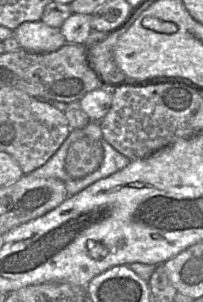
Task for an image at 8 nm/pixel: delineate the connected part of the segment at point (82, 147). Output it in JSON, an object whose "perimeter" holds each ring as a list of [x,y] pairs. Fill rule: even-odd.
{"perimeter":[[[85,136],[70,145],[65,161],[65,170],[72,178],[83,178],[97,170],[102,160],[101,144]]]}

